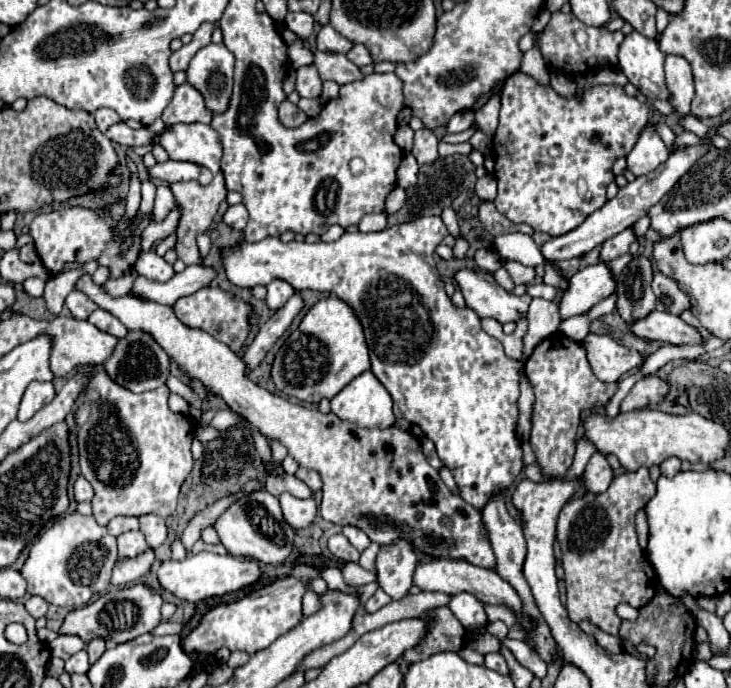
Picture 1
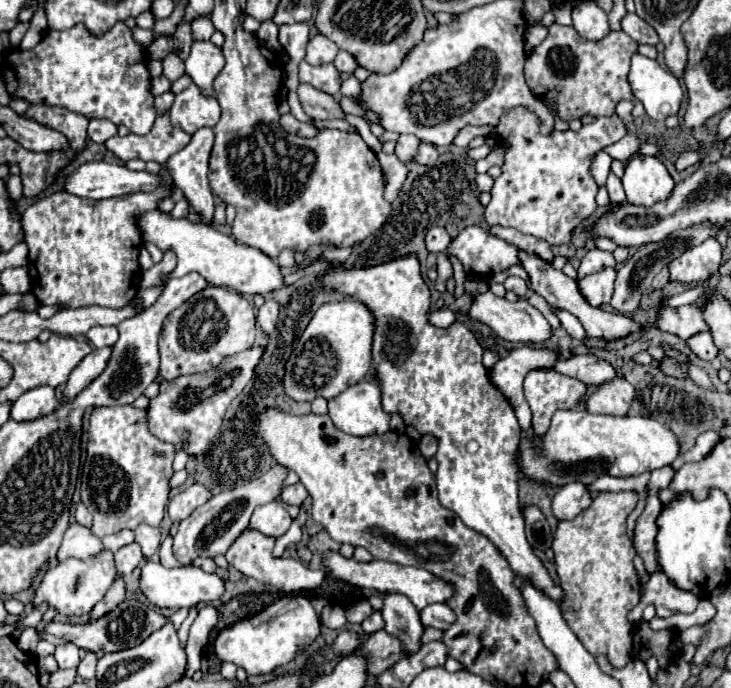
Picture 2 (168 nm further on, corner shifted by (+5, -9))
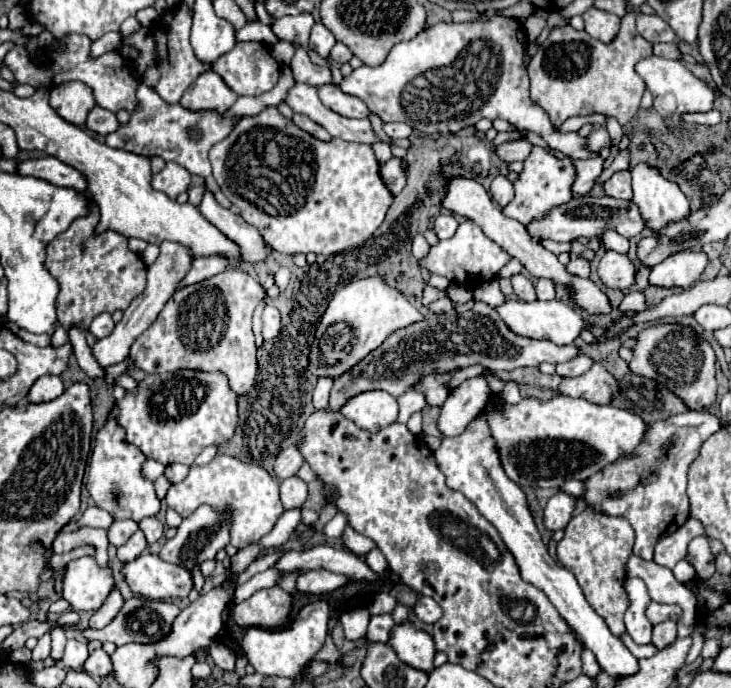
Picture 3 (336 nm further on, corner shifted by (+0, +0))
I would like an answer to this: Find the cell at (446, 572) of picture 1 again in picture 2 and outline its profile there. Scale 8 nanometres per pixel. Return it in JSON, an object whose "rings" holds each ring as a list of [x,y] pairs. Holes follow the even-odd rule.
{"rings":[[[328,553],[324,557],[324,561],[330,567],[330,571],[334,573],[334,577],[338,577],[342,581],[348,581],[352,585],[358,585],[358,587],[380,591],[380,593],[384,593],[384,591],[400,591],[400,593],[404,593],[414,603],[414,607],[418,611],[424,609],[430,603],[448,601],[456,593],[456,589],[454,589],[454,585],[450,581],[444,581],[442,577],[436,577],[430,571],[418,569],[418,567],[402,567],[402,565],[388,563],[388,561],[358,563],[356,559],[344,559],[340,553]]]}

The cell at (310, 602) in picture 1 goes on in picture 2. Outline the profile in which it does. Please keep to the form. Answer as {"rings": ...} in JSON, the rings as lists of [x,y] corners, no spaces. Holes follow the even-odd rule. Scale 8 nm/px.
{"rings":[[[326,605],[322,609],[322,625],[330,627],[330,629],[342,629],[346,625],[346,617],[344,617],[344,609],[338,605]]]}

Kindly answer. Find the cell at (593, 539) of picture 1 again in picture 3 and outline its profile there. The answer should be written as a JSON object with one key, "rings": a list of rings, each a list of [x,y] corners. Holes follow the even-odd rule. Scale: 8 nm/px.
{"rings":[[[585,508],[579,516],[575,516],[567,528],[565,538],[557,544],[559,562],[577,578],[585,600],[591,608],[607,622],[609,630],[615,636],[625,632],[623,614],[629,606],[627,592],[623,588],[625,582],[625,562],[633,550],[633,528],[625,518],[609,518],[605,514],[597,514]]]}

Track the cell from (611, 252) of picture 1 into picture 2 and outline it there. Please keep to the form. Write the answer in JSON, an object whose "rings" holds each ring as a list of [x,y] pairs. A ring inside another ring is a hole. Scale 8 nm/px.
{"rings":[[[594,247],[588,251],[588,257],[582,259],[582,267],[578,269],[578,279],[582,279],[584,275],[590,275],[590,273],[598,273],[606,267],[616,267],[614,255],[610,251],[602,251],[602,249]]]}

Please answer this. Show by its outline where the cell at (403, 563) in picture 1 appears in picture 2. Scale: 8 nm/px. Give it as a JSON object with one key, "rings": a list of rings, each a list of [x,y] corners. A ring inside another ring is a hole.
{"rings":[[[382,593],[384,607],[384,629],[400,639],[404,639],[404,647],[408,647],[410,653],[416,653],[420,647],[420,635],[422,635],[422,621],[418,609],[412,605],[412,601],[402,593]]]}

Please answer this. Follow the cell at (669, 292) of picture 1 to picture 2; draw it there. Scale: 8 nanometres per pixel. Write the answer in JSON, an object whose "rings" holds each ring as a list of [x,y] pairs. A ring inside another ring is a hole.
{"rings":[[[662,297],[656,305],[656,325],[666,333],[674,333],[682,339],[688,339],[700,331],[708,331],[708,325],[702,319],[702,313],[694,305],[682,305],[678,309],[670,309],[666,299]]]}

